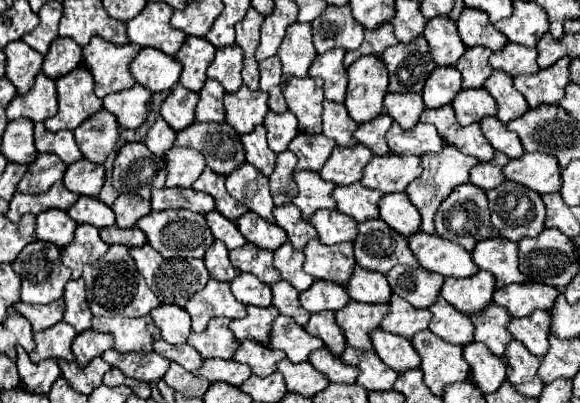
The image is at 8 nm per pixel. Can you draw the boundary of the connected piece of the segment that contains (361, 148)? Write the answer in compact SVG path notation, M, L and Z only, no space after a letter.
M356 144L352 148L336 146L326 160L320 176L334 184L352 184L362 178L362 170L372 160L372 152L364 144Z

